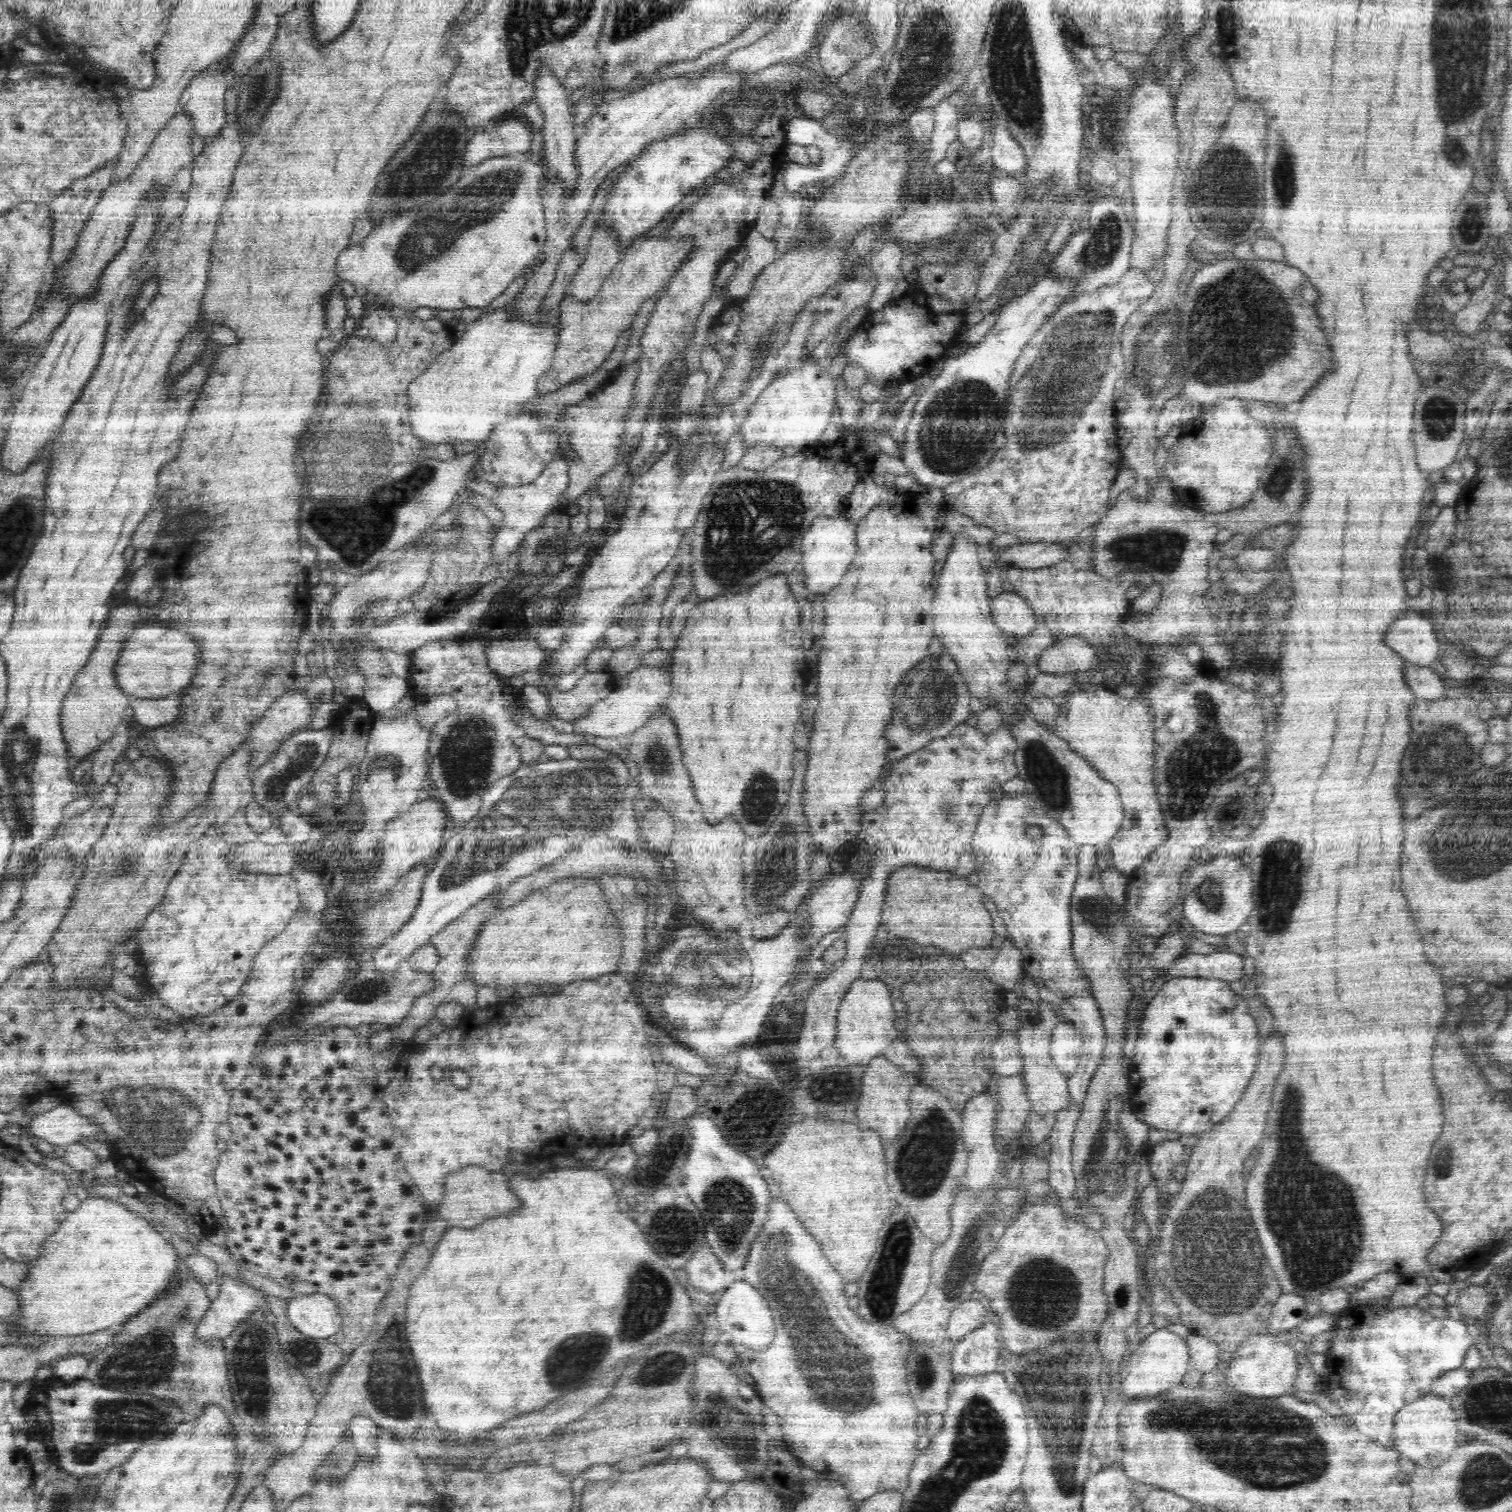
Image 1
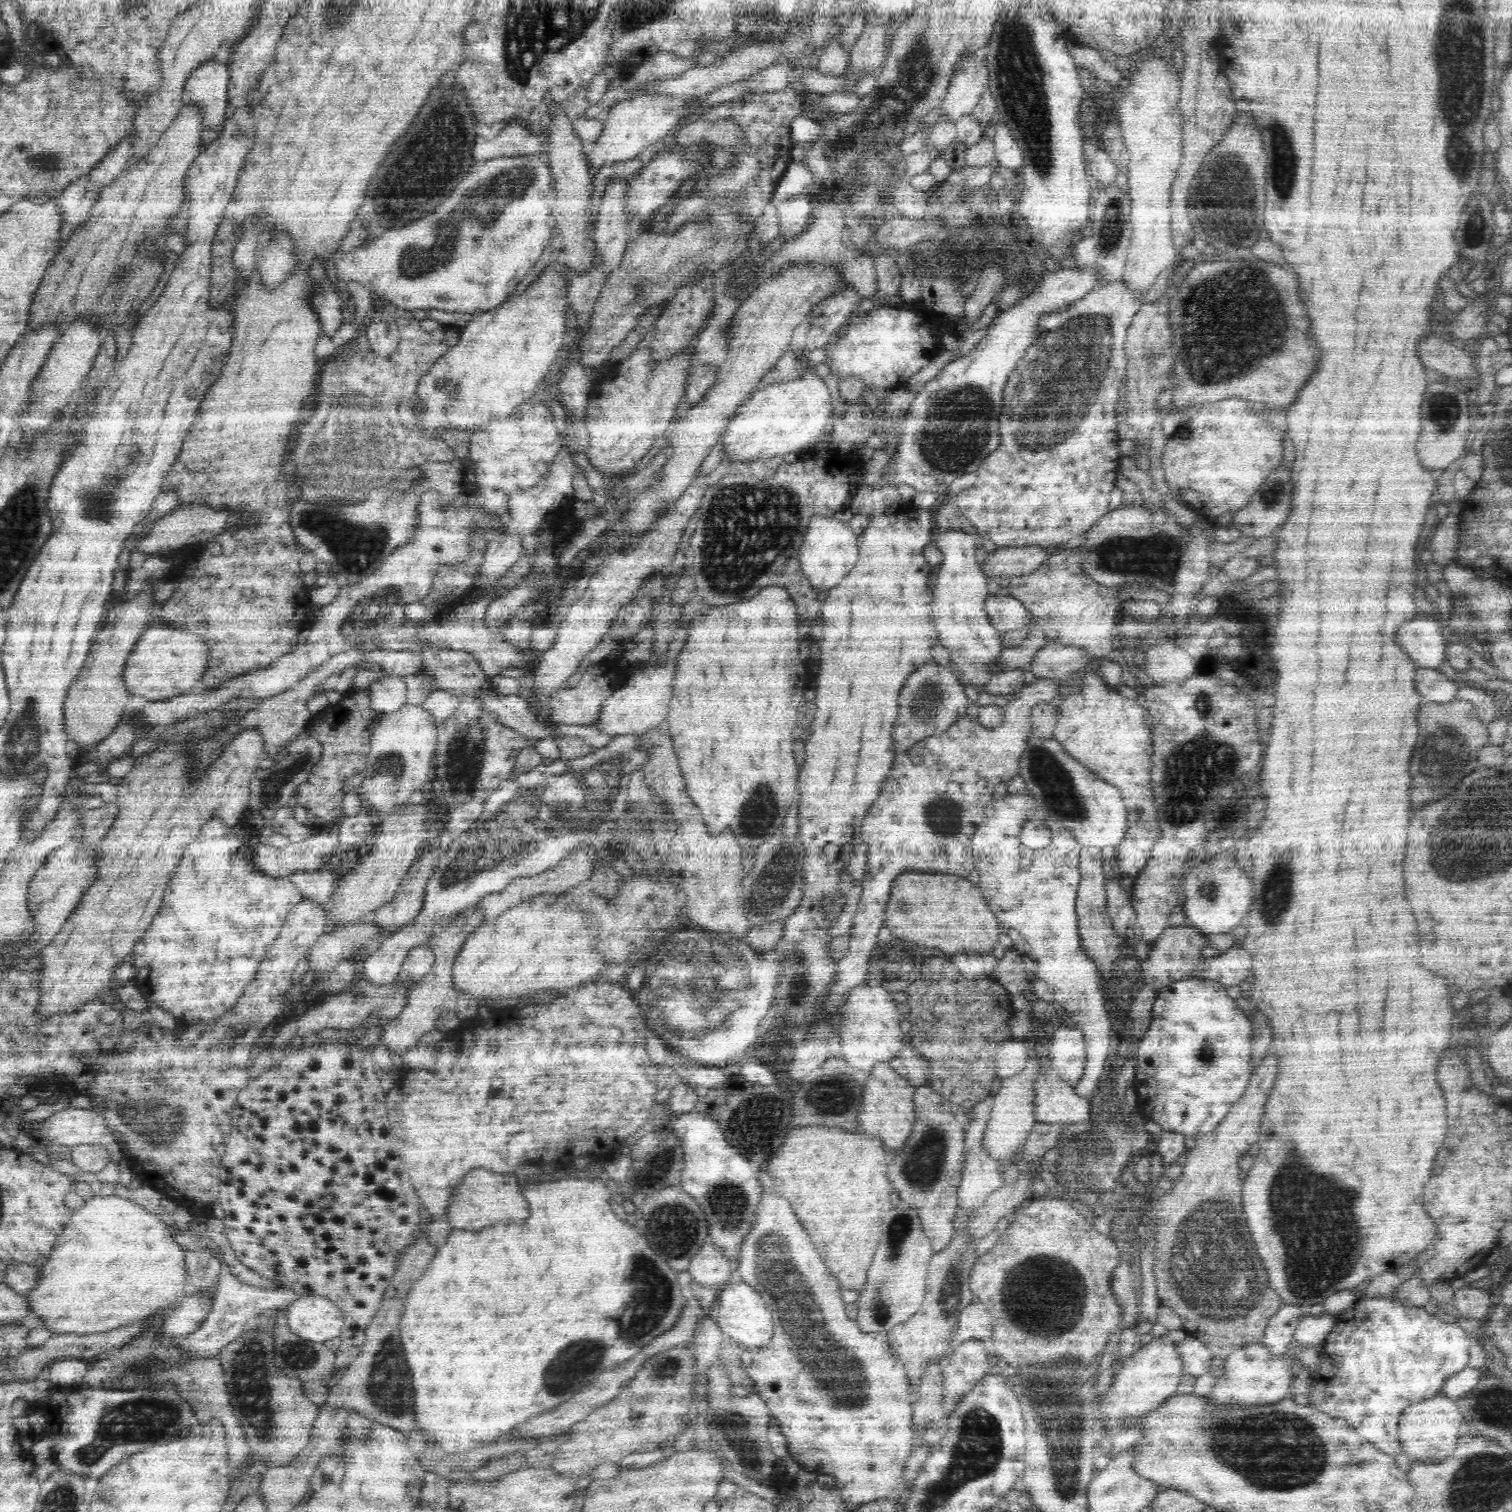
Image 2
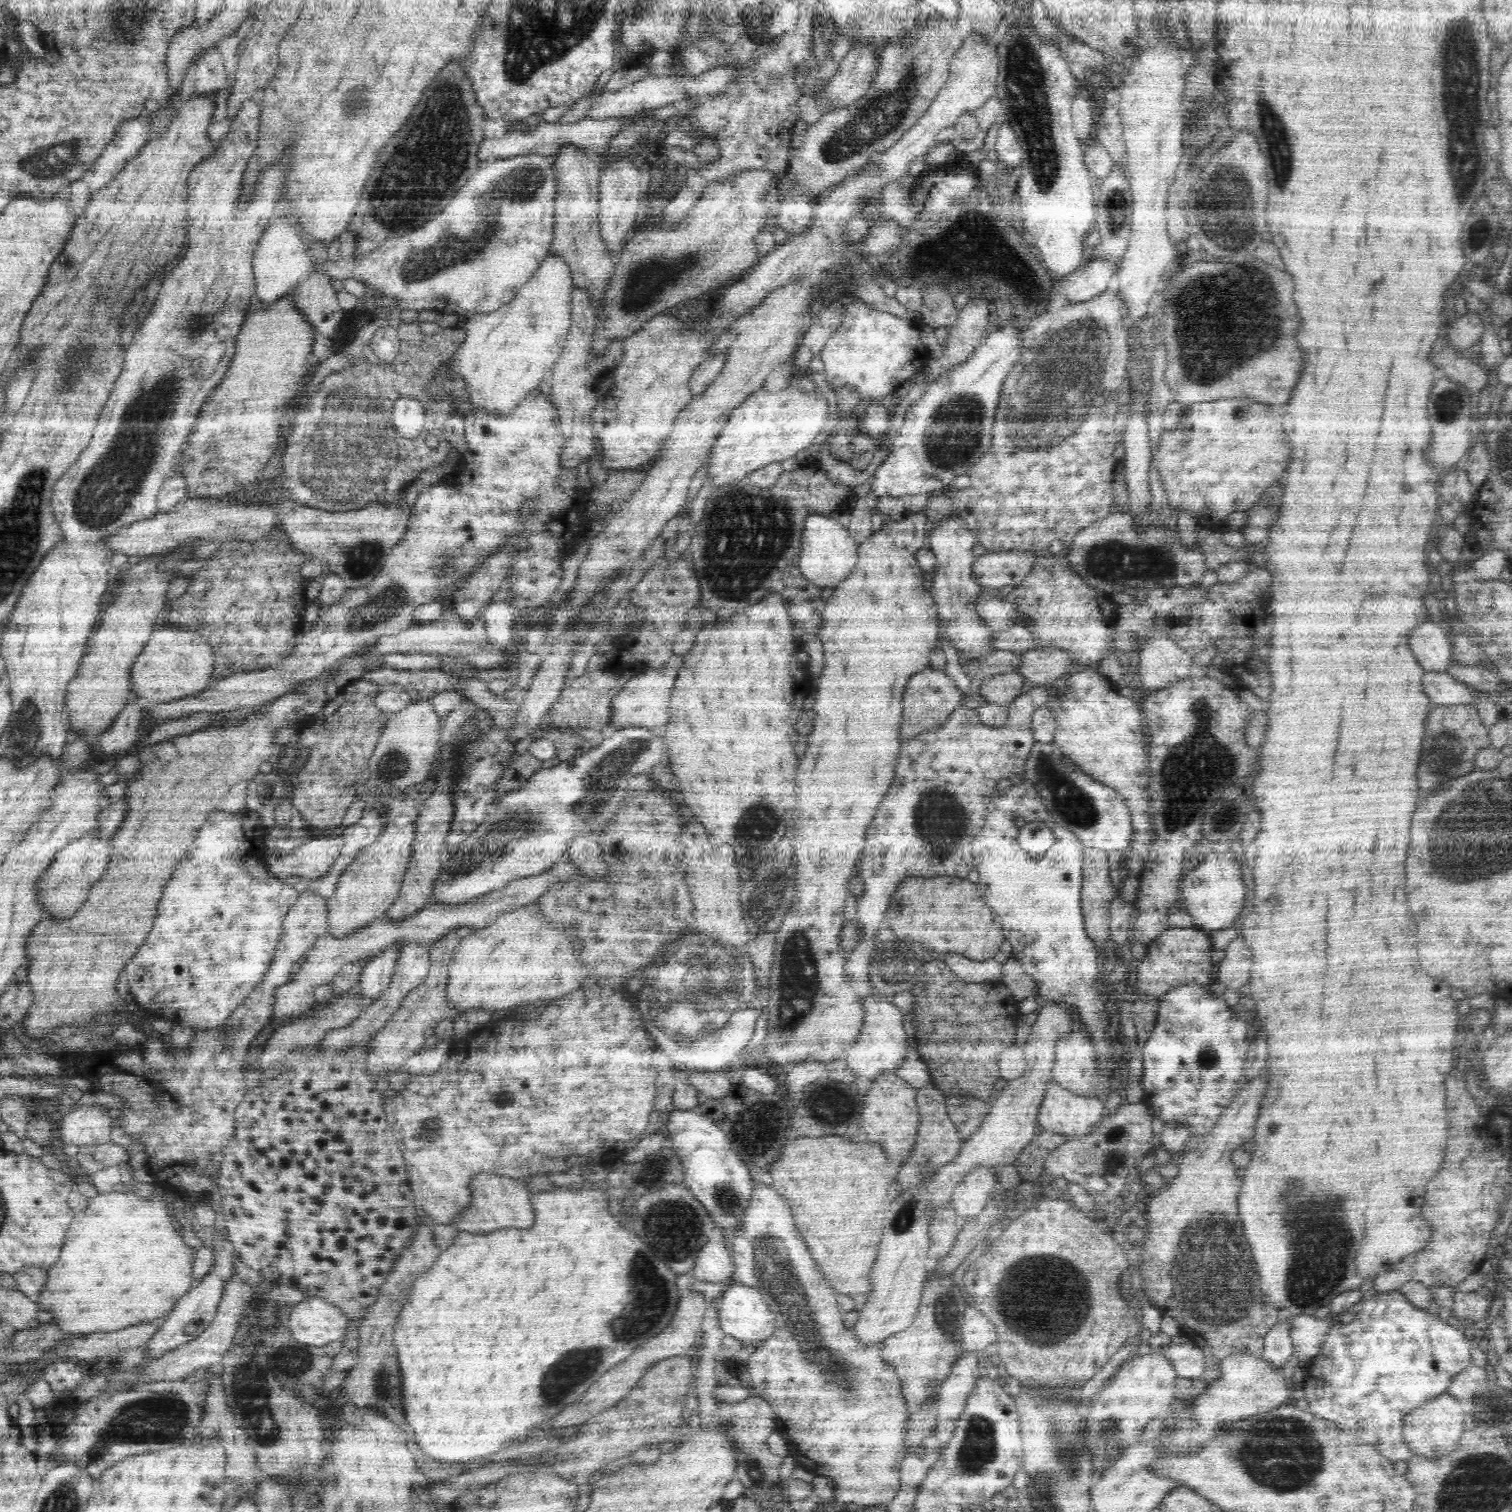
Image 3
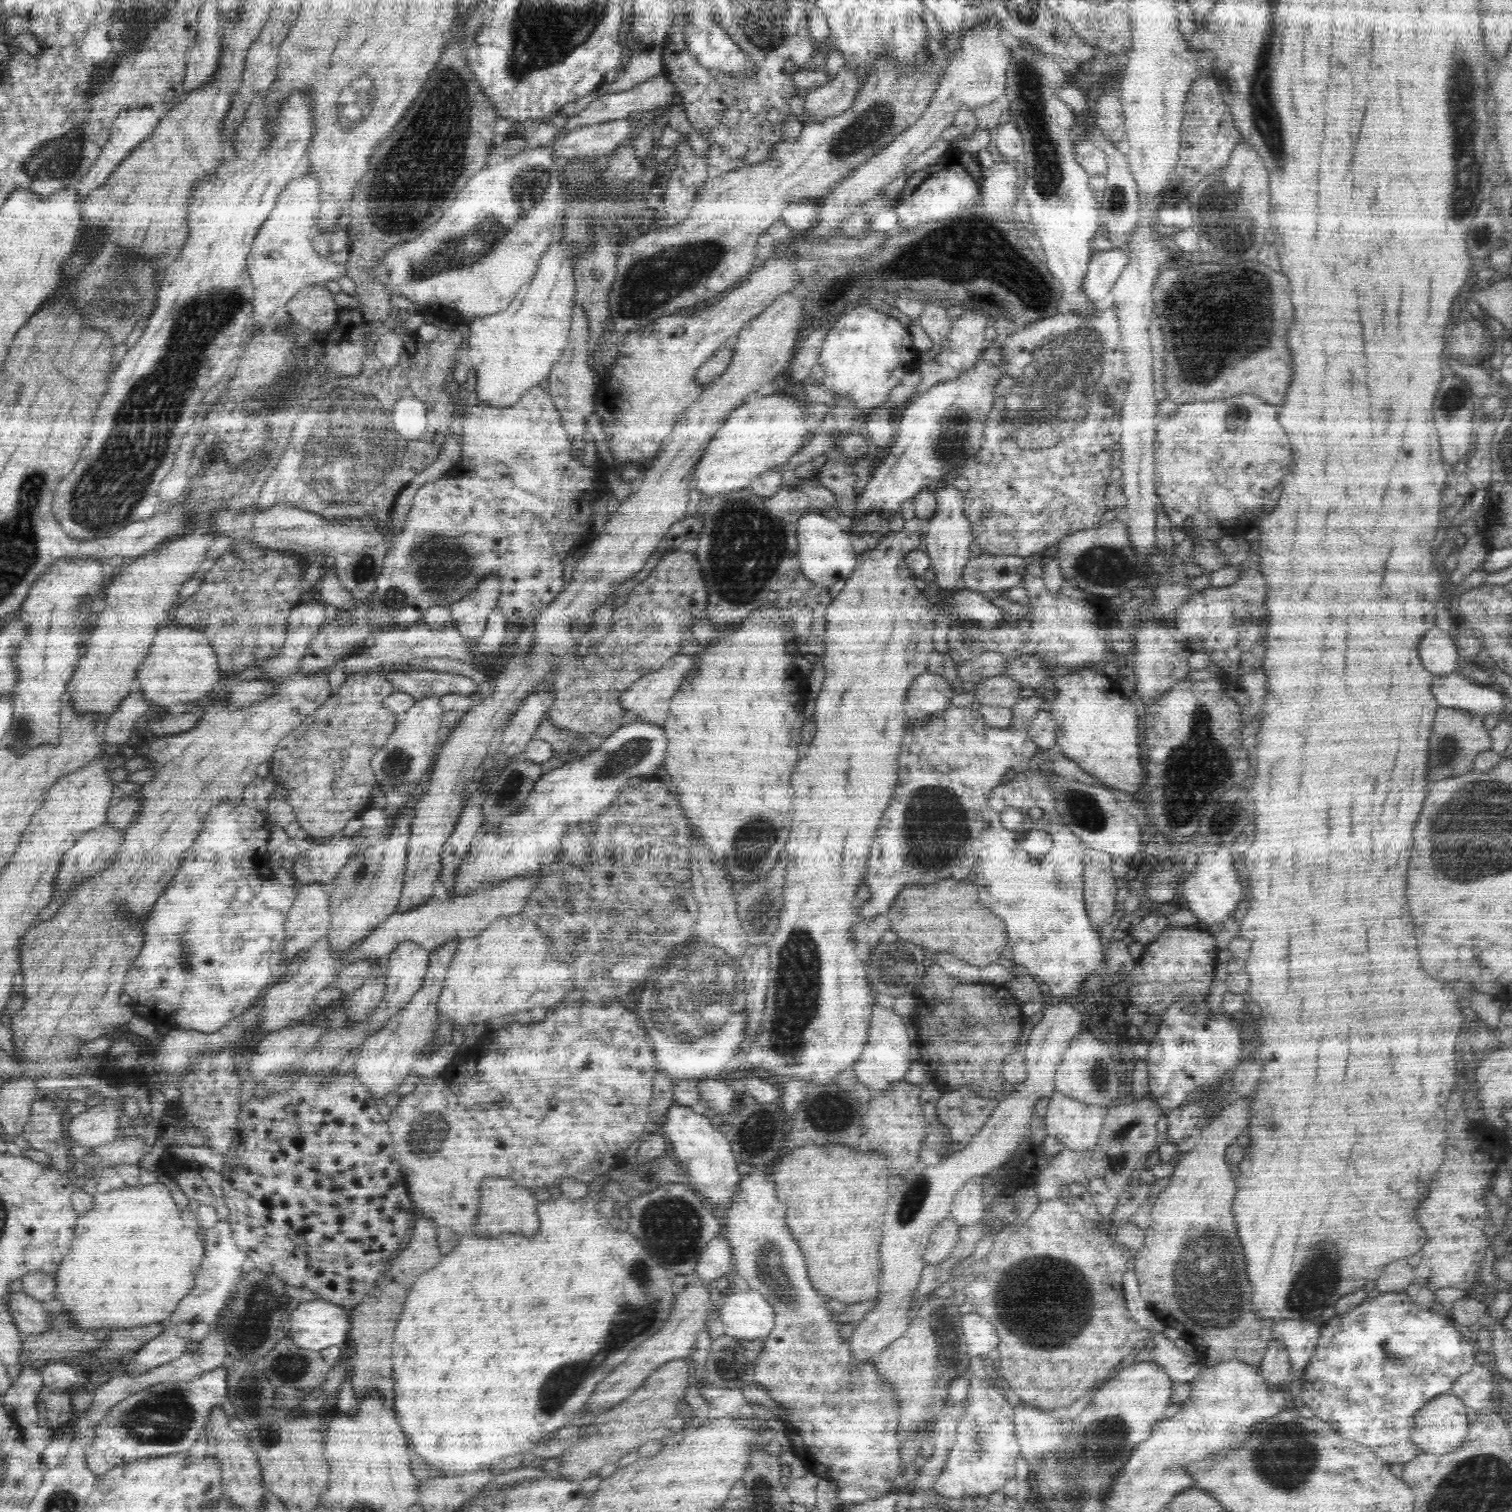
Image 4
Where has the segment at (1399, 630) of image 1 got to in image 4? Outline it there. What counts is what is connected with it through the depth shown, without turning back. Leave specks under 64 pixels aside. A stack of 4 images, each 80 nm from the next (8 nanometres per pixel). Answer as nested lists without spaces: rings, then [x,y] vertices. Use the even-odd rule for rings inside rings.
[[[1440,628],[1430,630],[1418,650],[1424,666],[1438,676],[1457,673],[1464,663],[1458,656],[1452,633],[1444,634]]]

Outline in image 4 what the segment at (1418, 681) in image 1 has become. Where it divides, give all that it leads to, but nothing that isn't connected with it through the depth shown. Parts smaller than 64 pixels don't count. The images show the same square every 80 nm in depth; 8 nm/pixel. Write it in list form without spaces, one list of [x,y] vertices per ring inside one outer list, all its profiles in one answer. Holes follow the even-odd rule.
[[[1460,673],[1432,676],[1432,695],[1440,707],[1470,710],[1476,716],[1497,714],[1504,710],[1504,697],[1496,686],[1484,686]]]

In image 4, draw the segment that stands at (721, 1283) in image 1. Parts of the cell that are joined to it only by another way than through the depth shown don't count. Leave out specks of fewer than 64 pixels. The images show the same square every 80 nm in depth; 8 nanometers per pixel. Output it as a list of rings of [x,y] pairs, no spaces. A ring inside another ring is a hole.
[[[724,1236],[713,1238],[698,1257],[695,1272],[700,1281],[707,1283],[722,1276],[732,1276],[733,1254]]]

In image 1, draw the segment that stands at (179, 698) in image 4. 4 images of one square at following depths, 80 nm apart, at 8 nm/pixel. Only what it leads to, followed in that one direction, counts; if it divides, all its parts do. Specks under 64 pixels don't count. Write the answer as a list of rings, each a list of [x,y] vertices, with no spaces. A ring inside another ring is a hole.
[[[144,624],[134,632],[134,636],[130,636],[124,652],[120,654],[120,662],[116,666],[118,684],[127,695],[134,694],[132,697],[140,699],[160,698],[172,692],[184,694],[198,670],[200,652],[202,648],[194,638],[160,624]]]

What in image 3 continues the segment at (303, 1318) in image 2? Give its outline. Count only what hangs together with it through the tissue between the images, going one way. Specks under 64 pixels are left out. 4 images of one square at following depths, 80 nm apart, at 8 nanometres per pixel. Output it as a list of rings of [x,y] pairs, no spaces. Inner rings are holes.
[[[307,1296],[293,1305],[288,1322],[288,1331],[294,1340],[314,1347],[342,1340],[348,1328],[348,1317],[342,1309],[314,1296]]]

